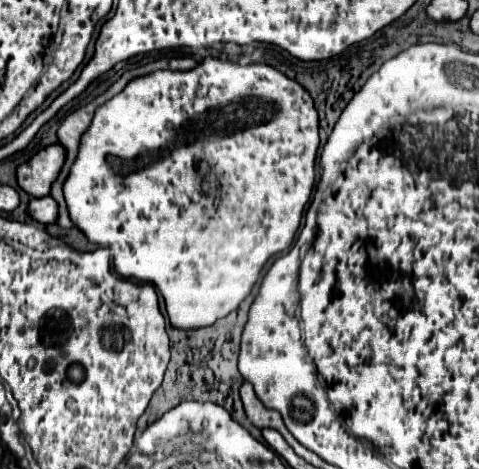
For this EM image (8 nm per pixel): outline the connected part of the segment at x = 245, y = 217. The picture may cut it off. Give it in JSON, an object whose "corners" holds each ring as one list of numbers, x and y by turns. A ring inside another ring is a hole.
{"corners":[[206,58,202,64,198,64,194,70,188,72,172,72,172,70,158,70,150,76,142,76,132,80,118,96,114,96,110,102,100,106,94,114,92,126,86,130,80,142,80,152,78,160,70,170,70,176,64,182,64,198,68,202,68,212,74,224,88,236,90,242,98,246,106,246,114,254,114,264,116,272,124,278,136,278,138,282,150,282,156,284,160,294,166,300,166,310,172,326,192,330,192,328,202,328,214,324,218,318,228,316,232,310,238,308,238,304,250,294,252,286,256,284,262,266,266,260,278,252,282,252,282,238,286,236,288,228,268,228,266,236,254,238,252,240,252,222,296,222,296,230,302,220,304,206,310,200,312,188,314,188,314,164,316,164,316,150,318,150,320,138,318,138,318,114,314,108,314,102,310,94,294,80,286,78,278,70,266,64,232,64,224,62,218,58],[206,160,210,164,210,170,222,180,222,186,216,190,214,196,206,196,200,182,198,182,198,172,196,172,196,162],[118,216,120,230,112,230,112,218]]}

